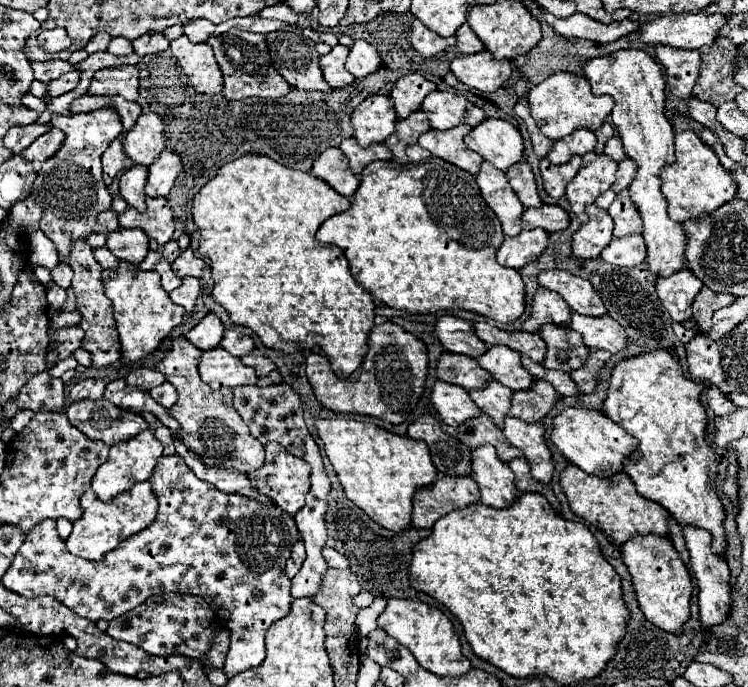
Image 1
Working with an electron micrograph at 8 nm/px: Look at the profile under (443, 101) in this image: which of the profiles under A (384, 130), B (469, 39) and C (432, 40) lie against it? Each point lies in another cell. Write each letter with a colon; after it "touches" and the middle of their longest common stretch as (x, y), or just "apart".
A: apart
B: apart
C: apart

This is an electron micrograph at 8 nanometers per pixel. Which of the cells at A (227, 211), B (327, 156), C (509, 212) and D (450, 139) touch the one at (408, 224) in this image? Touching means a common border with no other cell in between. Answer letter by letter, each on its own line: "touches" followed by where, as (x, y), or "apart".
A: touches (340, 249)
B: touches (357, 186)
C: touches (489, 206)
D: touches (453, 164)

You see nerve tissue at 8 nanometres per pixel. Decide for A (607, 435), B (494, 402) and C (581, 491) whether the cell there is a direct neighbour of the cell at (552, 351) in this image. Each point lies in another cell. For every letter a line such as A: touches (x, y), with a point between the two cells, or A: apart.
A: apart
B: apart
C: apart

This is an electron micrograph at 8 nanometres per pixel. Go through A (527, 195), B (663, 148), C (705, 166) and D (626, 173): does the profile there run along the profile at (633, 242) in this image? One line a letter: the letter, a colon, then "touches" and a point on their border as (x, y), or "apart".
A: apart
B: touches (645, 246)
C: apart
D: apart

